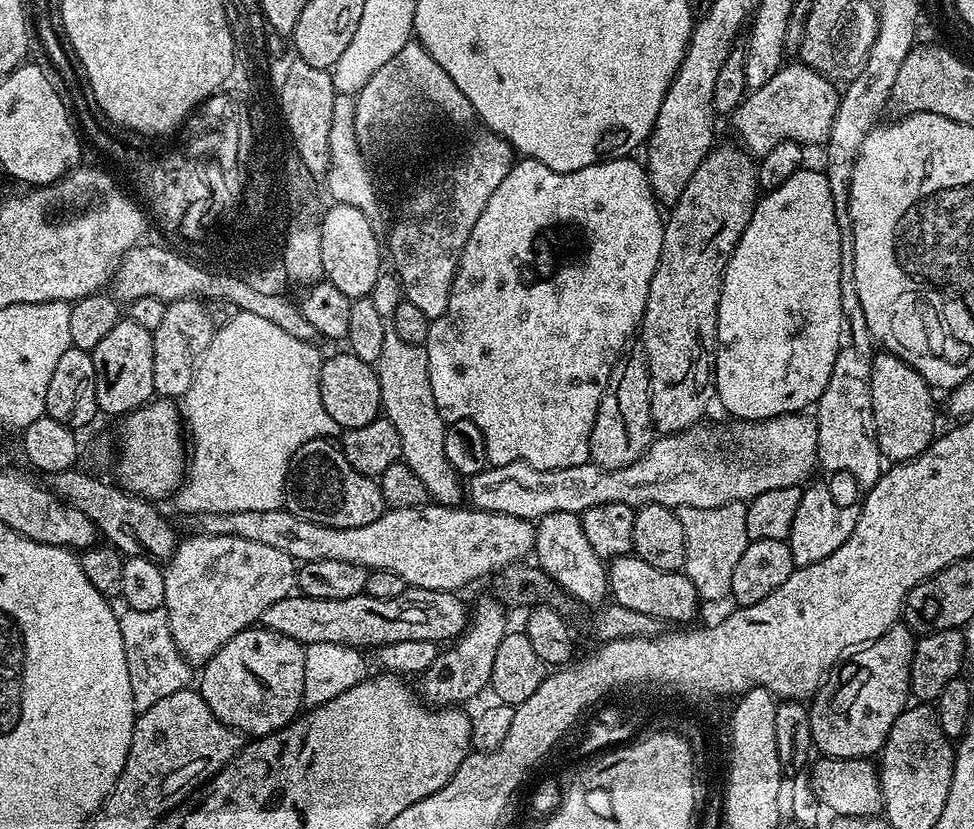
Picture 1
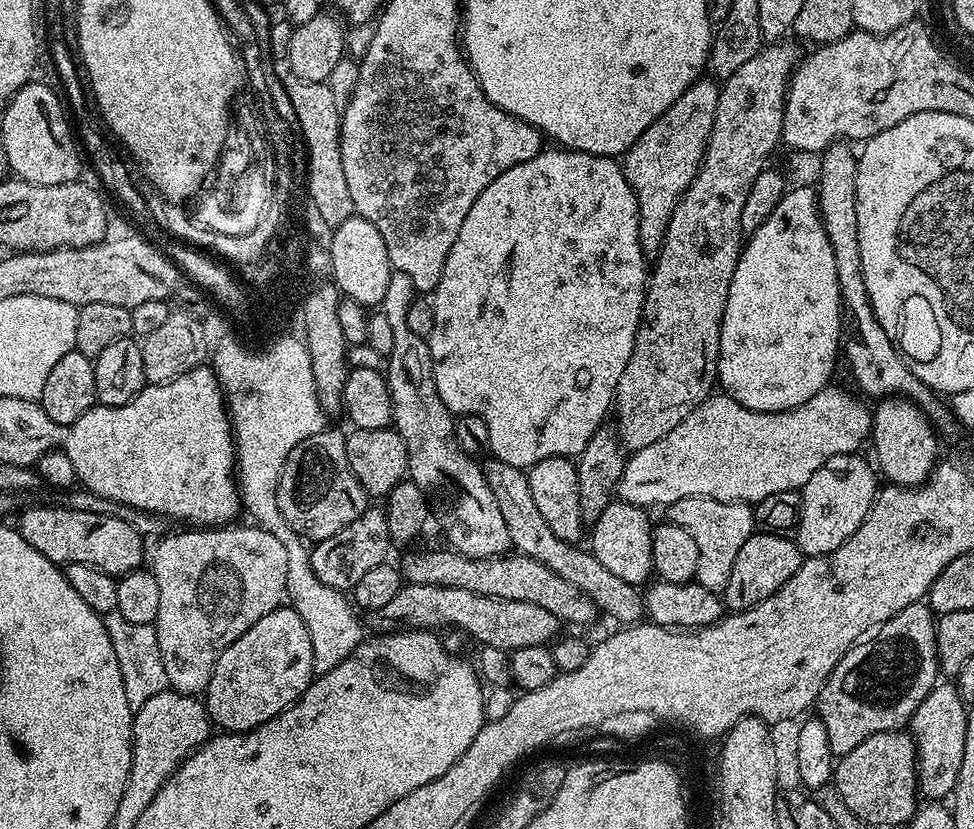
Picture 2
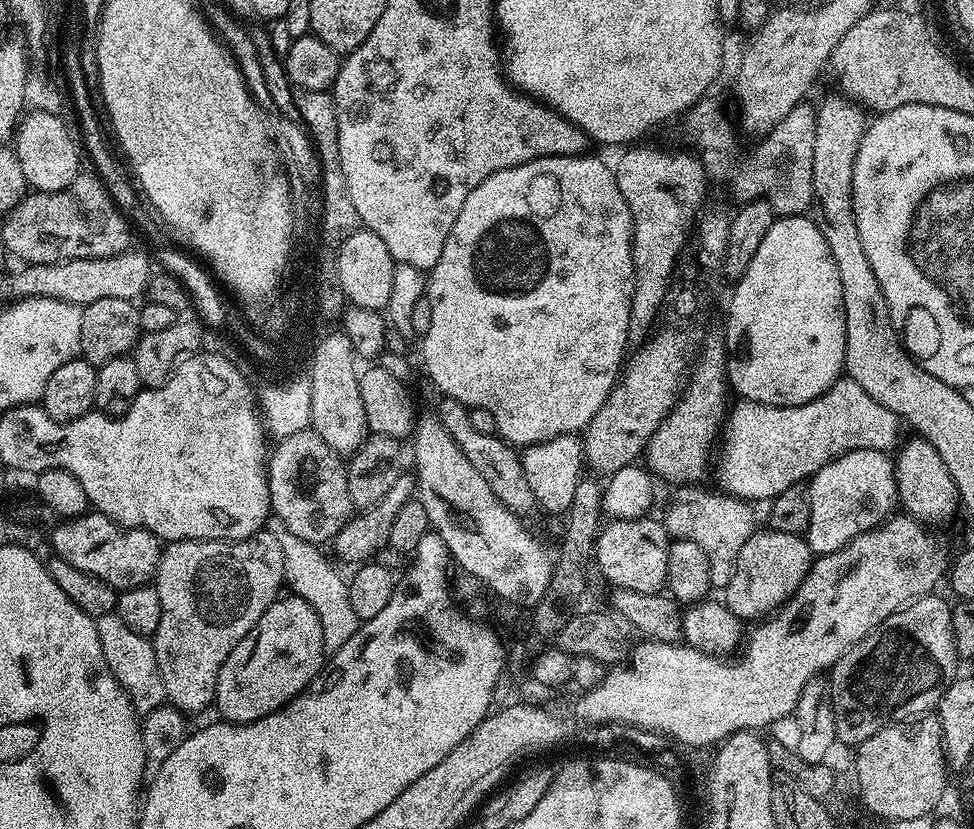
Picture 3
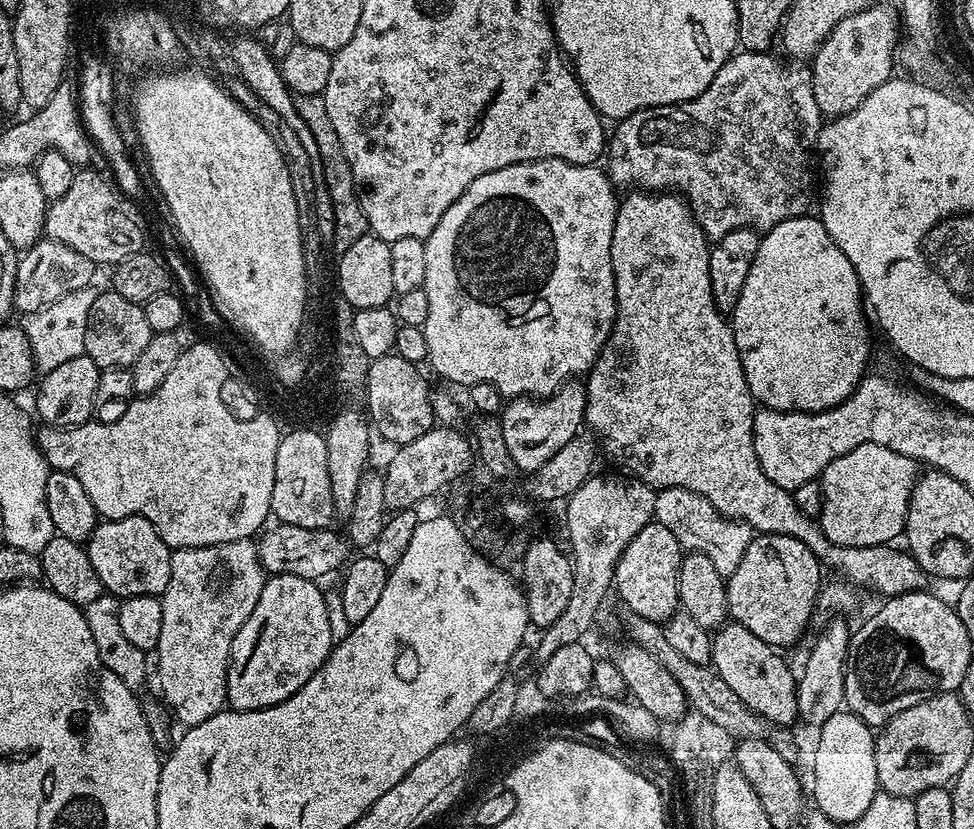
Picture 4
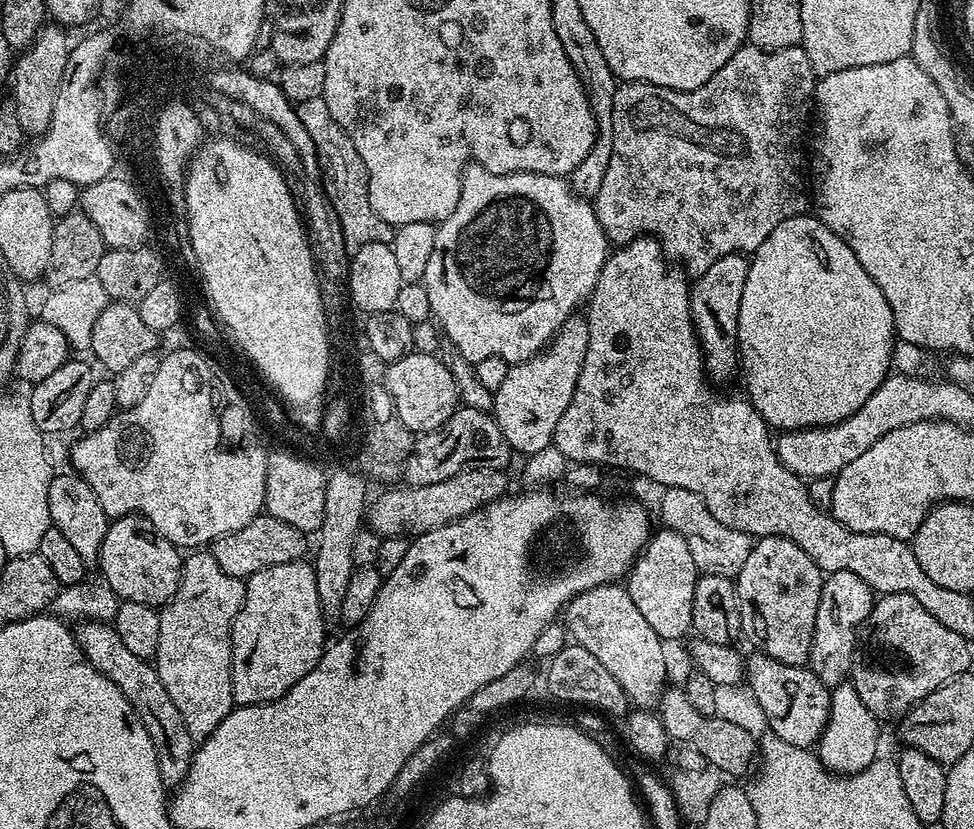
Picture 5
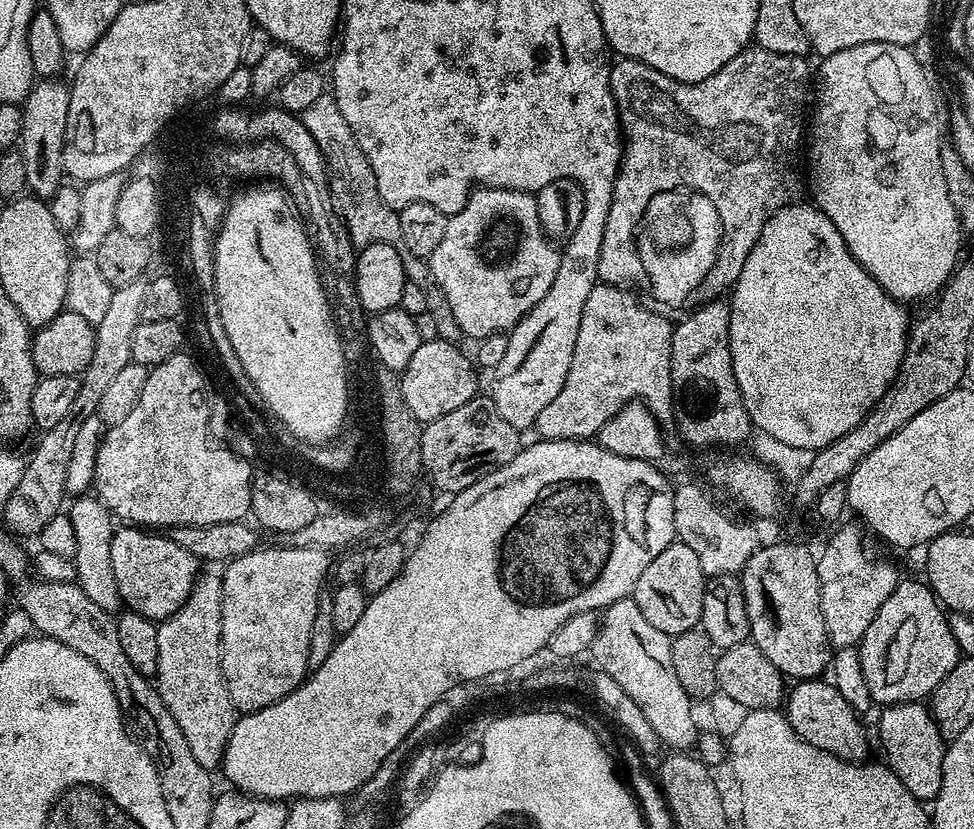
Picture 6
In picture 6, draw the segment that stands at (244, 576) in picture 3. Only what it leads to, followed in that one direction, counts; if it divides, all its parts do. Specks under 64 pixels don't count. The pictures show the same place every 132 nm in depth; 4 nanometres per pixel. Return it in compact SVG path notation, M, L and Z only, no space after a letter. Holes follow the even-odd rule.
M201 575L179 610L167 620L159 621L158 666L154 680L156 689L162 694L162 702L166 702L166 710L170 710L170 714L174 714L174 722L182 726L182 734L186 734L186 743L194 753L198 766L209 770L219 769L223 765L226 746L238 719L230 690L226 686L226 678L222 674L221 638L222 579L219 575Z

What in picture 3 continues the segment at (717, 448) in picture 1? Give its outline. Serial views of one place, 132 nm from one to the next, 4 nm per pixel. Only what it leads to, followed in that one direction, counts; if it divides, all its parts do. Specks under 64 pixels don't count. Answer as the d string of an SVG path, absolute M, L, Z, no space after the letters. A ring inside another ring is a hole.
M847 378L837 380L821 396L802 406L783 408L737 399L722 430L723 491L749 502L771 502L782 490L791 484L804 484L819 468L842 454L854 450L891 453L901 443L900 428L902 422L897 416L874 402L858 382Z

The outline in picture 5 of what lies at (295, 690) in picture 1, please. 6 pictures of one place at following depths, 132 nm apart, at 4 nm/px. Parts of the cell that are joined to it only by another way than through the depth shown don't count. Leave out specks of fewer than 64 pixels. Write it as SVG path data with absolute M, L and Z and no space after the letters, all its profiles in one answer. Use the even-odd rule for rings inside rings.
M307 559L266 566L249 576L244 605L232 623L232 699L237 705L269 704L306 678L326 647L315 570Z

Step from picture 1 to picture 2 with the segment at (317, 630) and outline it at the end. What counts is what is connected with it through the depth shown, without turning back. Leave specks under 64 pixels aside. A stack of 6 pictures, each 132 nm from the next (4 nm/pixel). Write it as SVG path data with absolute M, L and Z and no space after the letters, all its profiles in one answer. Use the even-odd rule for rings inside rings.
M405 583L400 593L387 606L382 606L382 610L367 613L366 624L376 634L461 628L466 635L477 640L477 645L498 647L507 654L517 652L522 646L551 645L562 632L558 617L532 602L514 602L474 594L470 590L410 583Z

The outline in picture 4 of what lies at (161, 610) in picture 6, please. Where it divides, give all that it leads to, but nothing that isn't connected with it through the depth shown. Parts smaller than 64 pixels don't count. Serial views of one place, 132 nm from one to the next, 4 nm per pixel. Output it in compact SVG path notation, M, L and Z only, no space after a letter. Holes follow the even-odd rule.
M137 514L124 516L120 520L105 519L103 522L97 523L91 536L87 537L88 557L98 574L98 578L104 584L105 589L118 598L125 596L161 597L166 586L170 586L173 549L169 548L167 542L160 536L160 528L157 525L152 525L146 517L147 515Z

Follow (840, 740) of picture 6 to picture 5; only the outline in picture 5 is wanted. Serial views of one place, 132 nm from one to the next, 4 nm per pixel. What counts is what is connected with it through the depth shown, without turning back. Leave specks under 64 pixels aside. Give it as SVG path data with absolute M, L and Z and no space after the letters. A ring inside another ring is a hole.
M760 654L755 655L749 655L746 660L746 685L758 698L771 735L782 738L782 742L790 742L790 746L812 748L827 726L831 709L829 685L821 682L807 666L783 664Z

